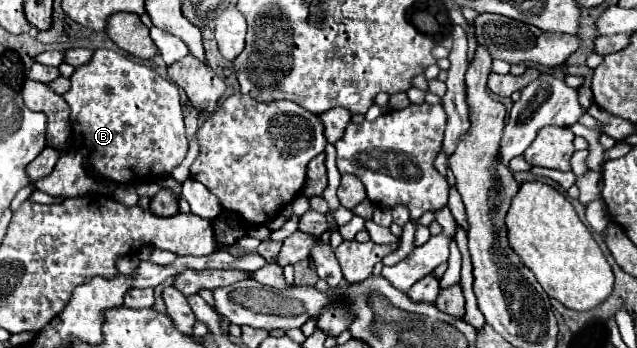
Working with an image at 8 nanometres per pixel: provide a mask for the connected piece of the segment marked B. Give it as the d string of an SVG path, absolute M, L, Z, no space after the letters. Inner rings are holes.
M108 49L94 51L92 61L84 67L78 67L70 81L72 87L68 93L64 93L64 99L72 109L70 121L76 131L74 143L76 149L84 155L86 169L94 177L104 177L120 185L136 185L150 175L172 173L172 169L182 163L188 149L188 139L184 135L184 117L178 87L174 83L162 79L150 67L134 63L128 57Z

